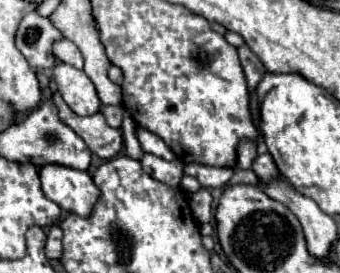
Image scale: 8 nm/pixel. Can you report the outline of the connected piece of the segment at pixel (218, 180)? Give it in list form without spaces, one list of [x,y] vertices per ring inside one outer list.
[[[200,163],[184,165],[184,175],[198,179],[202,187],[226,187],[232,173],[234,173],[232,169],[216,169],[216,167],[208,167]]]

